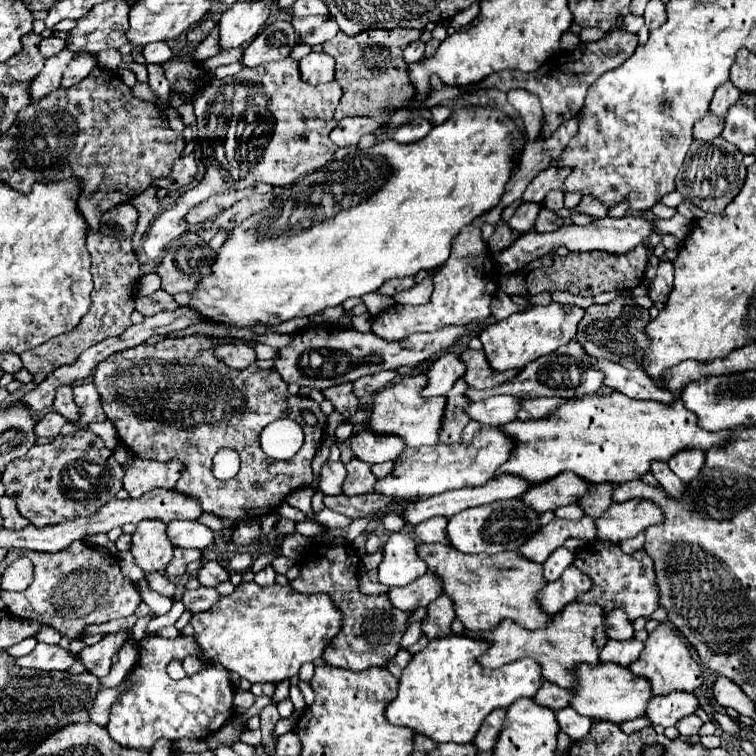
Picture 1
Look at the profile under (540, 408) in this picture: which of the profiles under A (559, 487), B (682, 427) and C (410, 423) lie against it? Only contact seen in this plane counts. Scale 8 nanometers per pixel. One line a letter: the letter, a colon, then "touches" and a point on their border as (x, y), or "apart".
A: apart
B: touches (543, 416)
C: apart

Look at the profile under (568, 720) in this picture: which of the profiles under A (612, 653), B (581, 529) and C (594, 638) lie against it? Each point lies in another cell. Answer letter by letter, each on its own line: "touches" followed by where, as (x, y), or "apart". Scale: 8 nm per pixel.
A: apart
B: apart
C: apart

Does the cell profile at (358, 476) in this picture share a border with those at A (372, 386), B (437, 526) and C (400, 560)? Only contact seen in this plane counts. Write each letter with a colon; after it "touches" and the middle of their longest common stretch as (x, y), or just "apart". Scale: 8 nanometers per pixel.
A: apart
B: apart
C: apart

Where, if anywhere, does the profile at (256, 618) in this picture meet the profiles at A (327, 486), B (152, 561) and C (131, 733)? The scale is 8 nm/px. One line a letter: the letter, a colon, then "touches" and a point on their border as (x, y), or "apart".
A: apart
B: apart
C: touches (217, 663)

